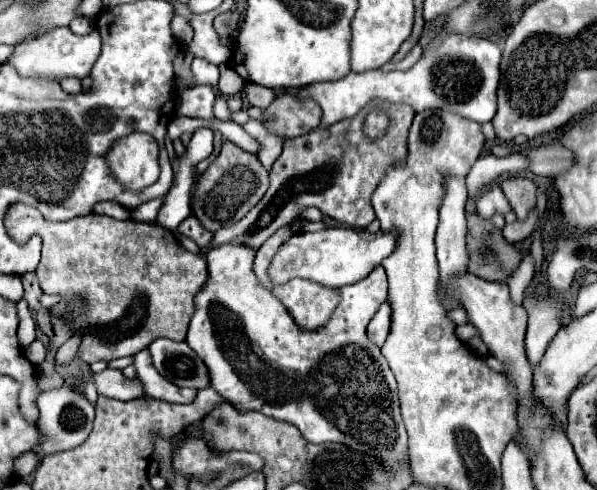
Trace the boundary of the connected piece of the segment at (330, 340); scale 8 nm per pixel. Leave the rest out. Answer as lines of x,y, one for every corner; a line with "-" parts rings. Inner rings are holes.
223,244
207,252
209,280
197,294
197,310
191,318
185,342
209,368
209,386
241,412
255,410
275,420
293,424
311,444
341,442
353,450
377,454
377,460
381,460
381,466
387,472
397,472
407,452
407,434
399,412
397,384
381,350
367,342
365,334
369,320
387,300
387,276
383,266
377,266
357,284
339,288
339,304
333,310
331,322
325,322
317,330
307,330
295,324
289,310
261,286
253,272
253,260
255,250
241,244
-
265,364
273,366
281,374
265,374
265,370
269,370

